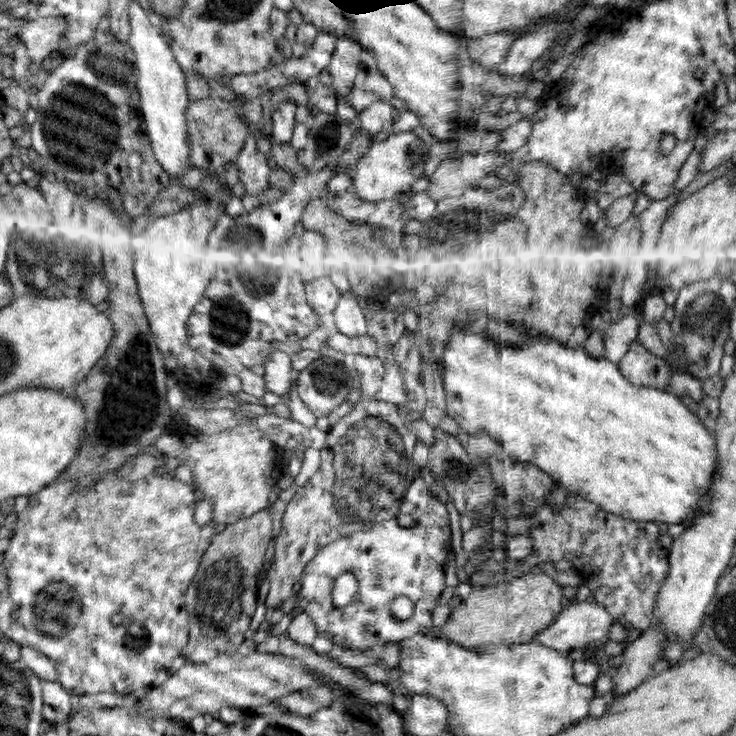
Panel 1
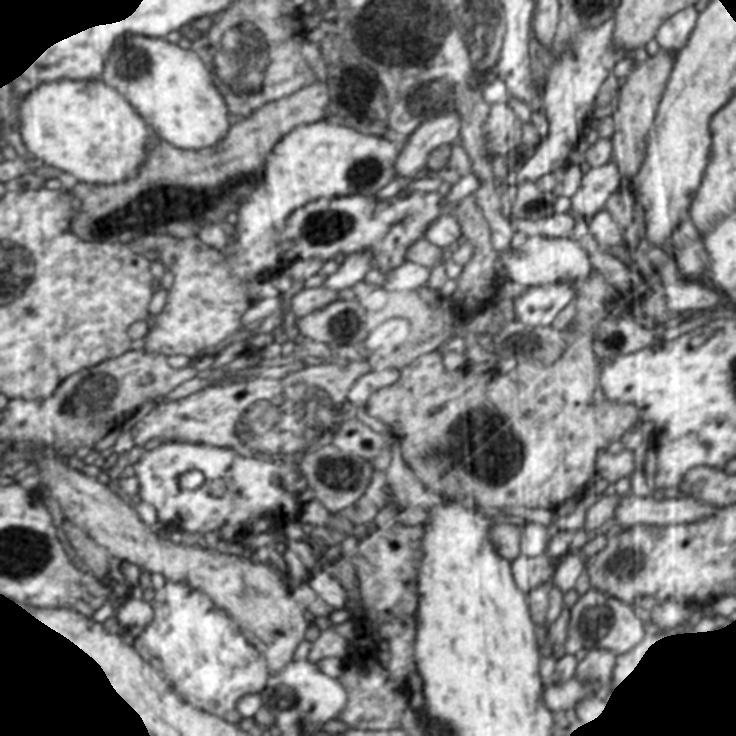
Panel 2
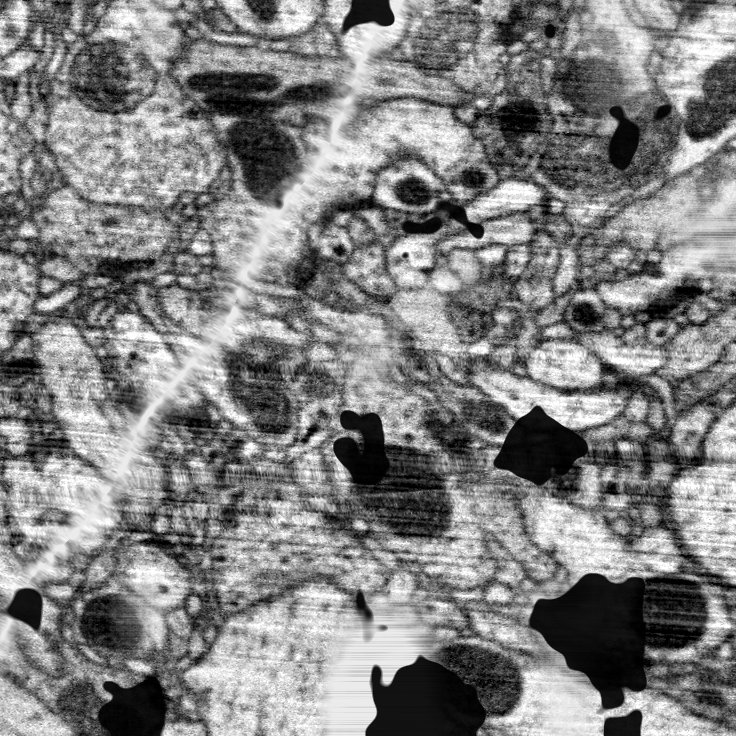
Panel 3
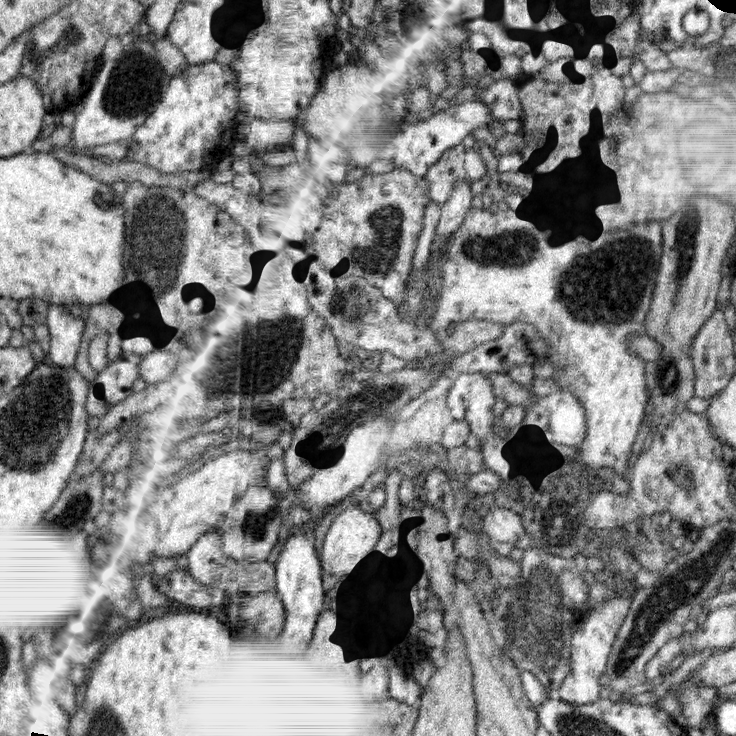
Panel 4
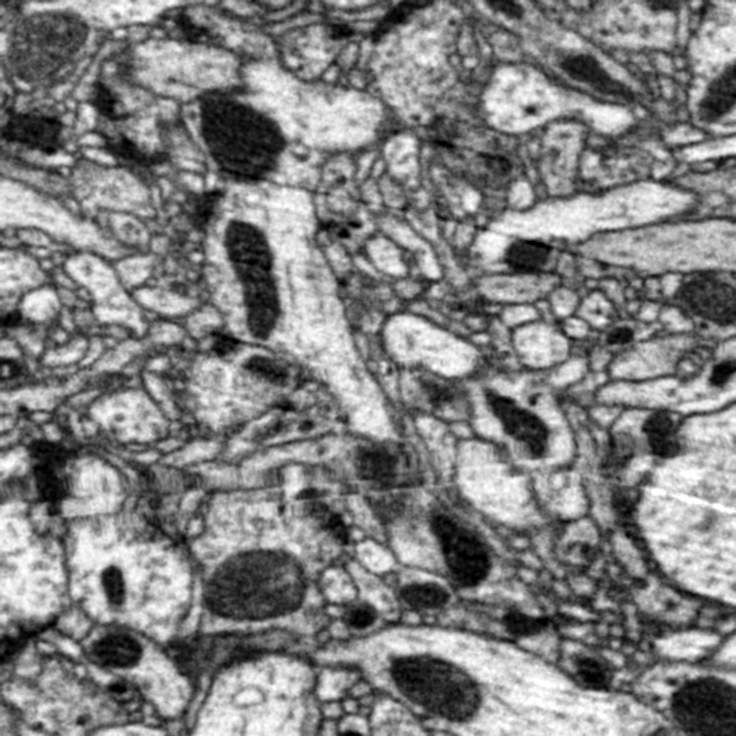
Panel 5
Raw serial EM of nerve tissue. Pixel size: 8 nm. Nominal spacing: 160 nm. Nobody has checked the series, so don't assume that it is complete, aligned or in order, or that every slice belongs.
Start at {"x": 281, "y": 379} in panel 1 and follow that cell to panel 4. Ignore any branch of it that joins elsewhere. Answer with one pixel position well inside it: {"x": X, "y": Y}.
{"x": 503, "y": 526}

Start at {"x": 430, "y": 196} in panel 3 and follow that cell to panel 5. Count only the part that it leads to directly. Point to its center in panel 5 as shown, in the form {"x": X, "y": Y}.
{"x": 402, "y": 151}

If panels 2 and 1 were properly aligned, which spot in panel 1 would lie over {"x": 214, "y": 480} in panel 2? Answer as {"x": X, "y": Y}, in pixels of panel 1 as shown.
{"x": 367, "y": 566}

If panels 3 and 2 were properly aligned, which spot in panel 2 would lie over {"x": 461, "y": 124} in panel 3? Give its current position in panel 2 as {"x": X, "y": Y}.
{"x": 312, "y": 134}

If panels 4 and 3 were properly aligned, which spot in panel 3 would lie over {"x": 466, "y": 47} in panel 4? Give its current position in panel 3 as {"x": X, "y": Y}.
{"x": 42, "y": 326}

